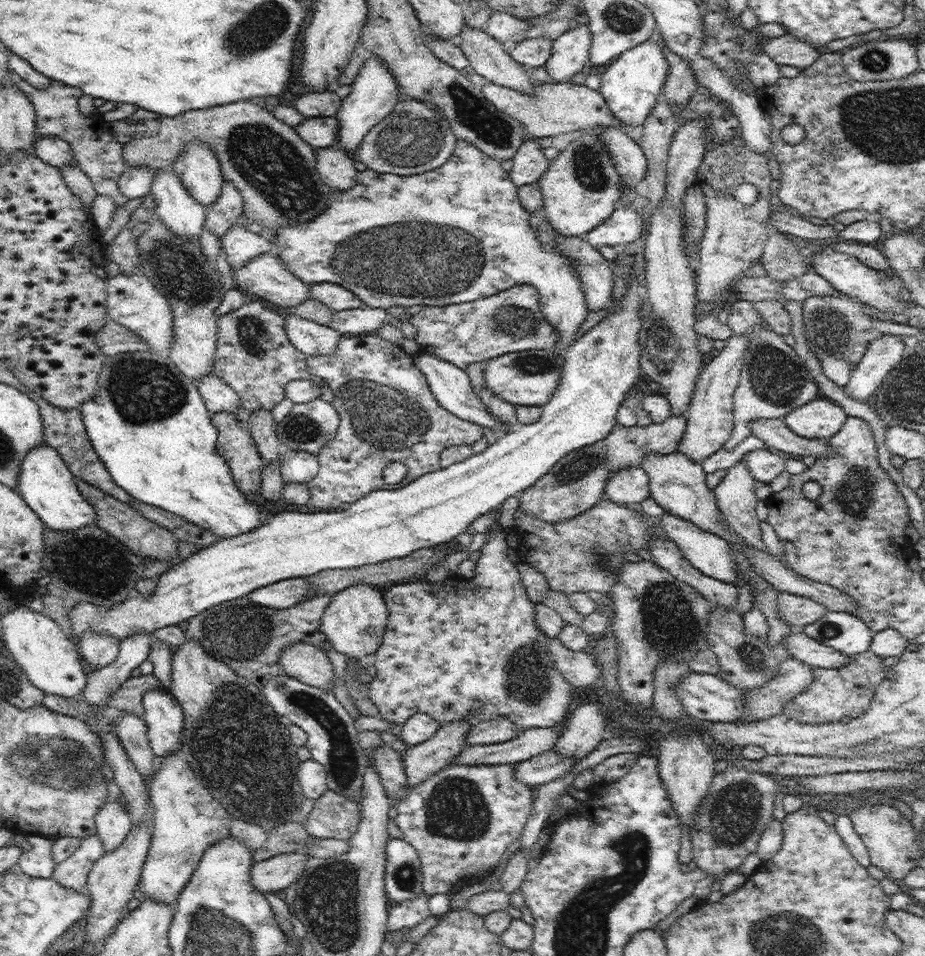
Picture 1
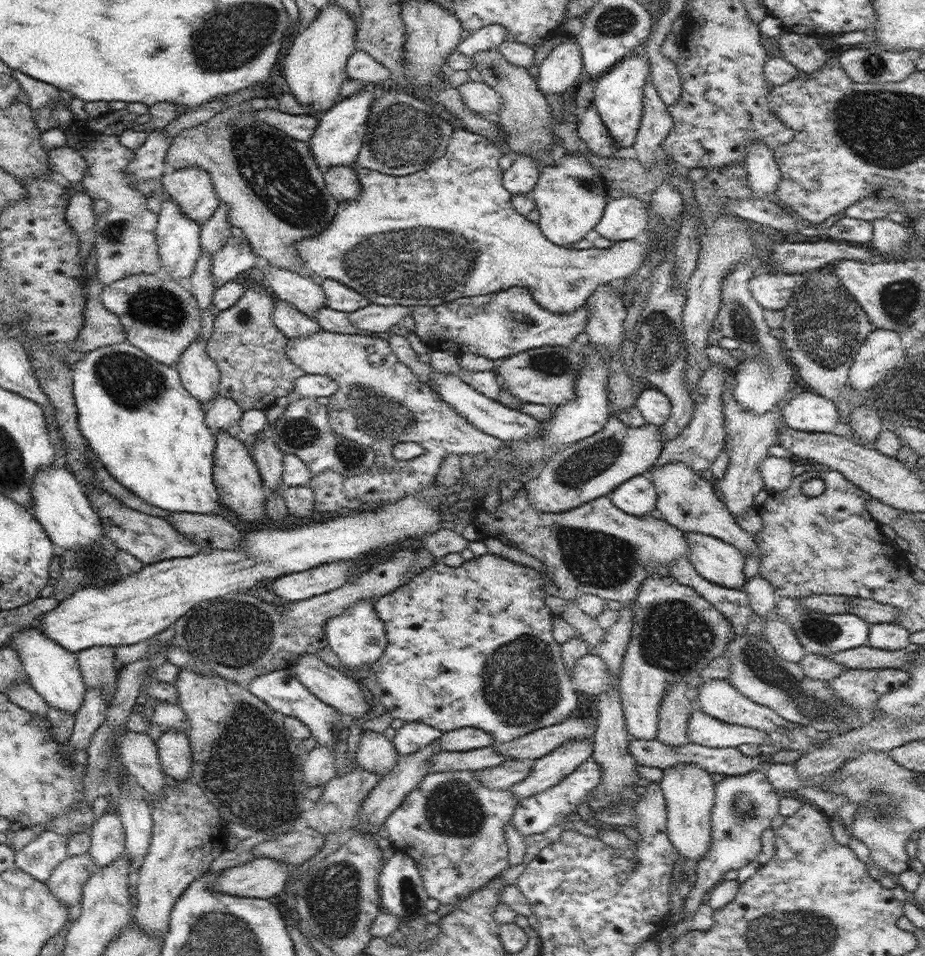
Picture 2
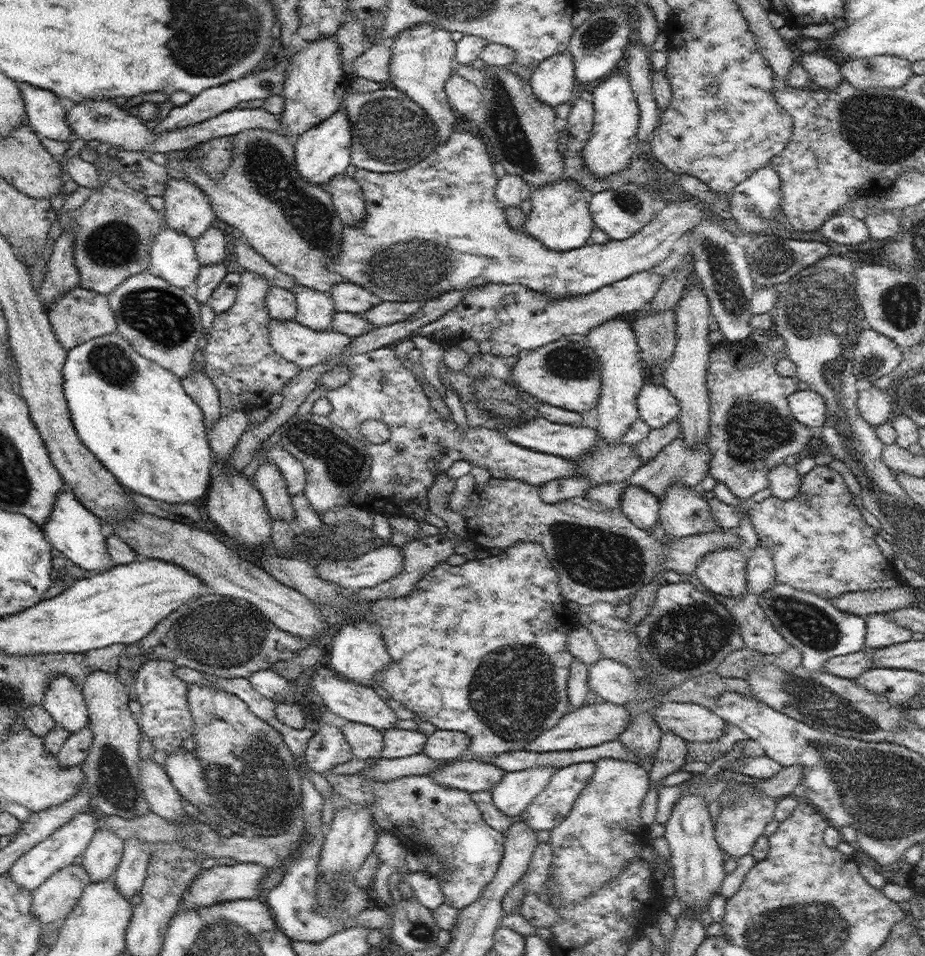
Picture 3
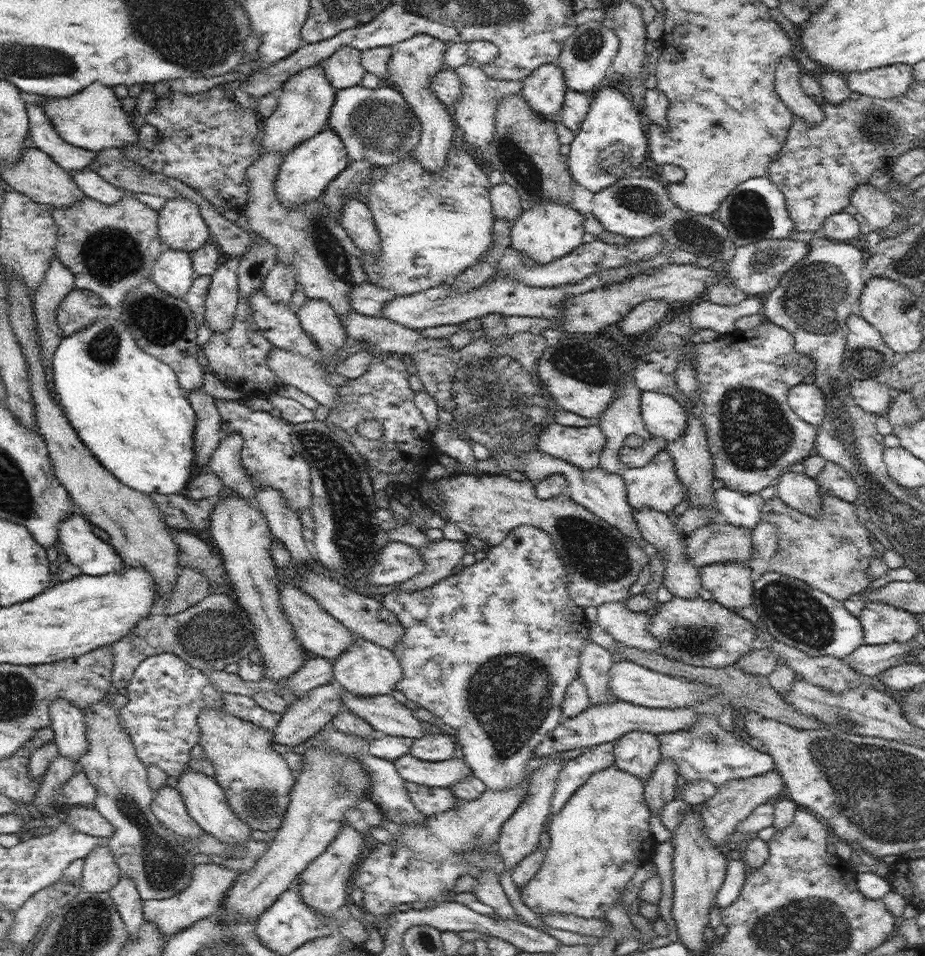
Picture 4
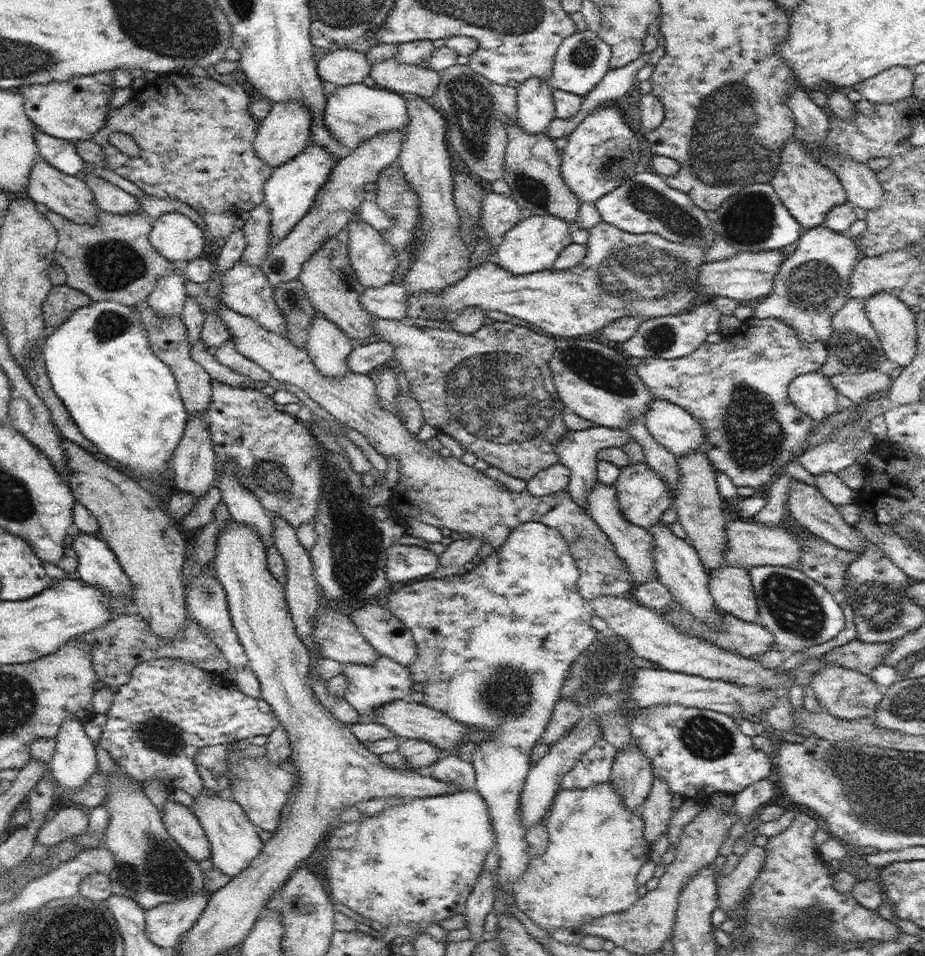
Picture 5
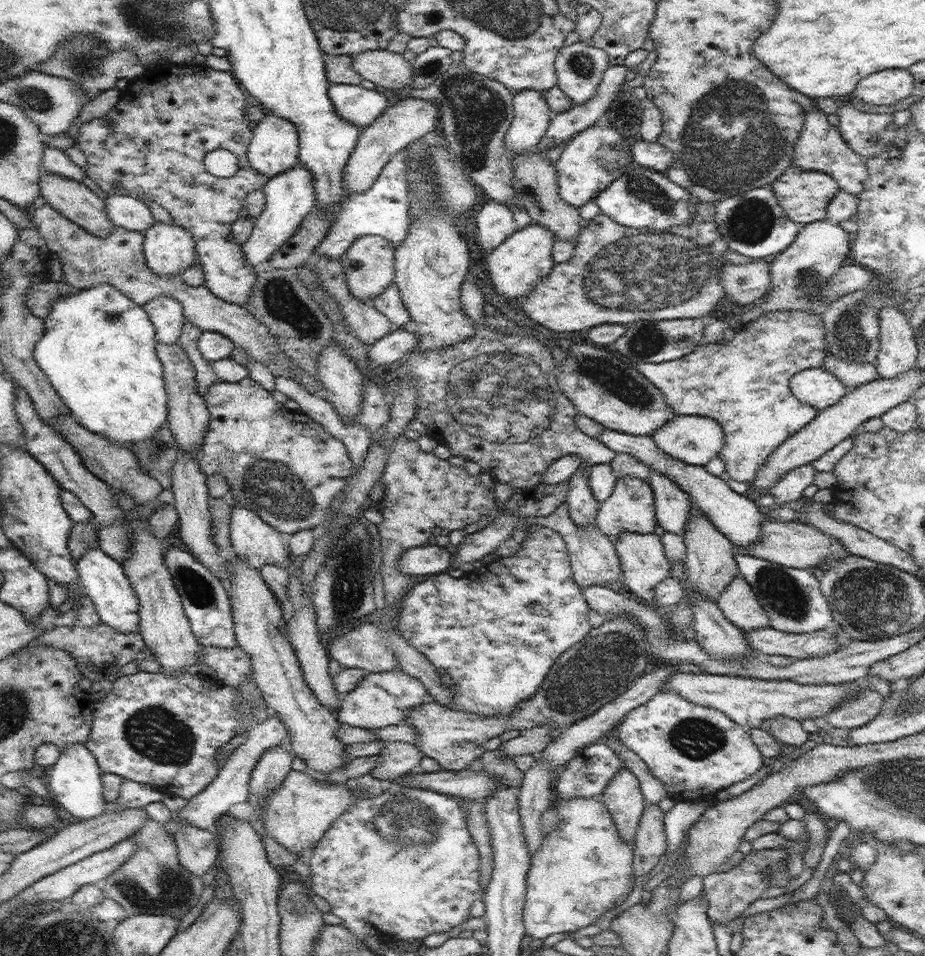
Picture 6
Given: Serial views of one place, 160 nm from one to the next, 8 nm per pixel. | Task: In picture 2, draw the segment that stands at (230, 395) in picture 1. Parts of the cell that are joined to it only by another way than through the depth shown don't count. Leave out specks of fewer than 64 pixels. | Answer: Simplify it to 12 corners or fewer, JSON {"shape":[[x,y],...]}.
{"shape":[[216,394],[205,421],[216,436],[236,437],[243,410],[235,400]]}

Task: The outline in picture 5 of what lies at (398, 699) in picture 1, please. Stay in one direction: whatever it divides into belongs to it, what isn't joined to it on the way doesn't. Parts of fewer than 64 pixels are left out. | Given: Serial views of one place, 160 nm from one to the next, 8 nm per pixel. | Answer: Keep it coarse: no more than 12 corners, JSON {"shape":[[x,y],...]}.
{"shape":[[513,528],[385,596],[425,706],[468,755],[500,855],[570,667],[599,639],[568,543]]}

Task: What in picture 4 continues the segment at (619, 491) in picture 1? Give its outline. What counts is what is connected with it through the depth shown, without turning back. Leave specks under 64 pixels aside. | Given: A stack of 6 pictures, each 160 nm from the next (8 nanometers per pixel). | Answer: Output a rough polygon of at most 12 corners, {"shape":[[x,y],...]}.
{"shape":[[633,509],[643,540],[667,560],[663,586],[689,599],[703,590],[674,519]]}

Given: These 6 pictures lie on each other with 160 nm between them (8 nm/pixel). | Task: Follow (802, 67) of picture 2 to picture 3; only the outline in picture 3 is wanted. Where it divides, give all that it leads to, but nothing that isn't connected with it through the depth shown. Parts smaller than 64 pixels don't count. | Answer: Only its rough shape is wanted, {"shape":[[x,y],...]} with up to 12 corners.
{"shape":[[814,51],[798,61],[814,87],[832,90],[845,80],[840,65]]}

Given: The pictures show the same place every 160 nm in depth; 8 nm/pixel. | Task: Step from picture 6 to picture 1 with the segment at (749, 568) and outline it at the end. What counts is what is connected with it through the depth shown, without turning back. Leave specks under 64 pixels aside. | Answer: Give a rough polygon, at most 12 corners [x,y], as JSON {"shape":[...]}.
{"shape":[[828,611],[804,626],[814,640],[850,656],[868,651],[861,618]]}

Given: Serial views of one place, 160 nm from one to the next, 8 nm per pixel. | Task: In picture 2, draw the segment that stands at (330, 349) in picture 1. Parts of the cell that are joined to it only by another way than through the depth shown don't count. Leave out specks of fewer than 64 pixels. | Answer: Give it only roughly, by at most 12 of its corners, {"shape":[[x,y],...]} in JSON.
{"shape":[[274,296],[274,325],[287,338],[320,332],[316,319]]}

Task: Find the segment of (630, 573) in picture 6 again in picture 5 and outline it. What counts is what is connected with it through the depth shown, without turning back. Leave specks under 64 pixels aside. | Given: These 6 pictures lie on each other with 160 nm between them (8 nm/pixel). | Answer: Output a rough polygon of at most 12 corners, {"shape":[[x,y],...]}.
{"shape":[[598,481],[587,511],[634,584],[657,576],[652,535],[622,514],[615,485]]}

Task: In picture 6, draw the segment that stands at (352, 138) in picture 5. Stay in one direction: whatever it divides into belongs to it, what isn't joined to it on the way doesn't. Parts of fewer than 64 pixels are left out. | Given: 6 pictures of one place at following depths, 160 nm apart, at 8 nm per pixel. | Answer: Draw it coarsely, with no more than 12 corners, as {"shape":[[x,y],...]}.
{"shape":[[332,83],[338,116],[360,132],[389,107],[384,94]]}

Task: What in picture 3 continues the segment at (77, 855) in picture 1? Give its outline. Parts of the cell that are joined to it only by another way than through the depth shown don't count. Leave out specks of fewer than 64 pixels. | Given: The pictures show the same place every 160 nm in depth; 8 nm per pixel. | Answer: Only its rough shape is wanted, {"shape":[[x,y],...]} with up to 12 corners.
{"shape":[[82,864],[57,870],[32,893],[41,925],[66,918],[92,882]]}

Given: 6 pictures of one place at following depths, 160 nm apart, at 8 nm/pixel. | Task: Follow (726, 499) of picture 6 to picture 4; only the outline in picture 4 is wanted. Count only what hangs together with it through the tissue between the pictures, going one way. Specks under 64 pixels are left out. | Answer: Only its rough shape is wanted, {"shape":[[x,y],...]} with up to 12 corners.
{"shape":[[549,424],[540,451],[582,471],[599,467],[606,437],[598,425]]}

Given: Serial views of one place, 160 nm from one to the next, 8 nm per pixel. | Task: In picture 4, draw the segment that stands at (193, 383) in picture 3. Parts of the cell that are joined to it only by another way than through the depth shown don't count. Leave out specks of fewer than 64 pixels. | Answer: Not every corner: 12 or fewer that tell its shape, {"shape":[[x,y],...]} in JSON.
{"shape":[[203,388],[185,395],[197,414],[192,468],[208,471],[221,443],[221,416]]}

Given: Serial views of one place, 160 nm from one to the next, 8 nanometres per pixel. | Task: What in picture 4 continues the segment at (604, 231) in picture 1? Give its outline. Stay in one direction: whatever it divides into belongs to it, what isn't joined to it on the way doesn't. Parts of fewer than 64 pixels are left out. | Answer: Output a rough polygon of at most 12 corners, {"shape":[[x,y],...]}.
{"shape":[[643,176],[595,194],[606,231],[636,240],[660,233],[717,274],[708,301],[745,292],[725,277],[735,245],[710,215],[684,213]]}

